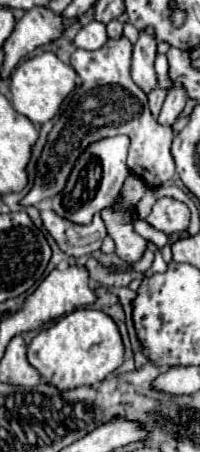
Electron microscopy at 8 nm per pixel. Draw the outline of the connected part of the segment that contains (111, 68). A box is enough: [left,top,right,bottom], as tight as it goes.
[19,38,175,206]

